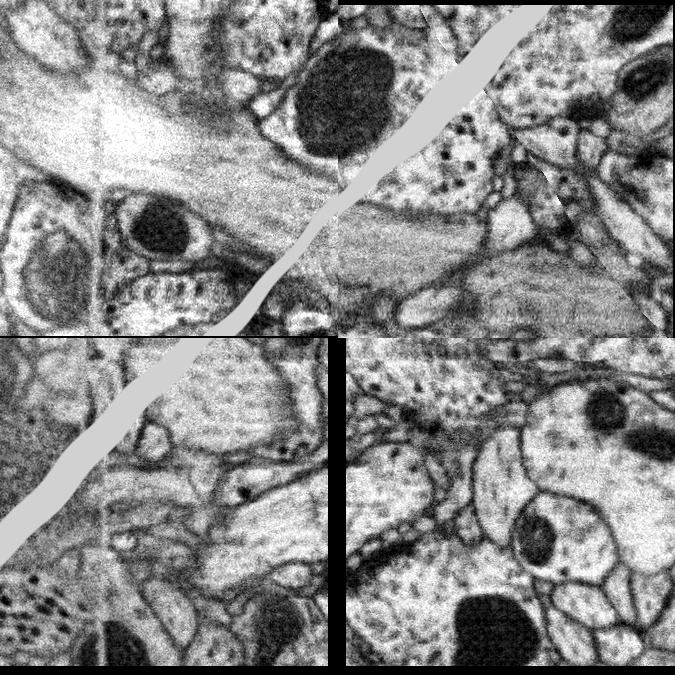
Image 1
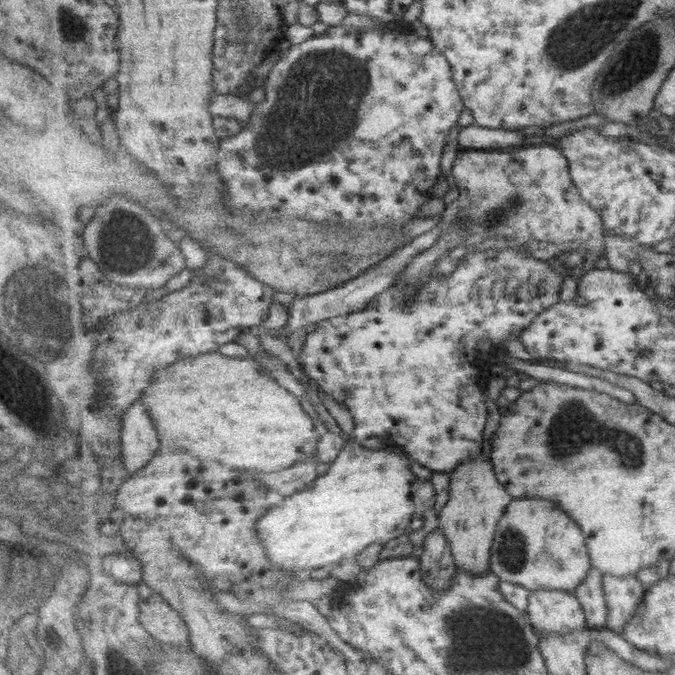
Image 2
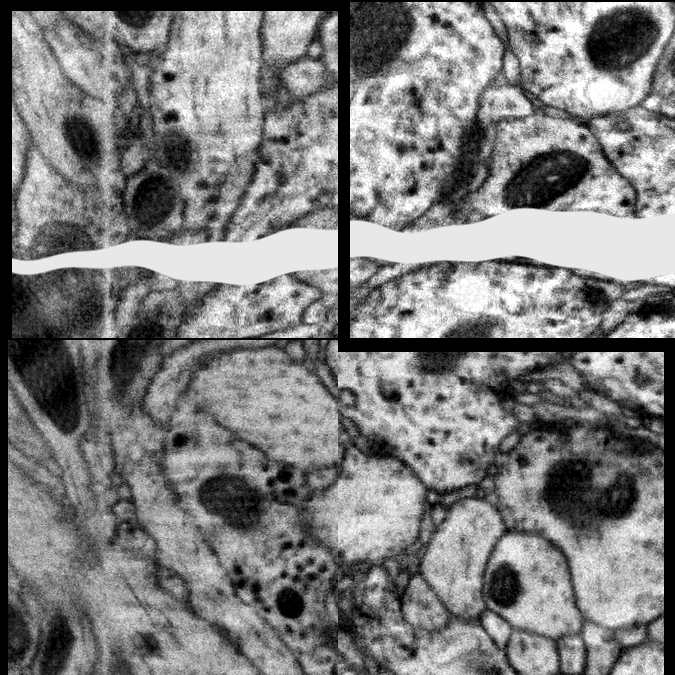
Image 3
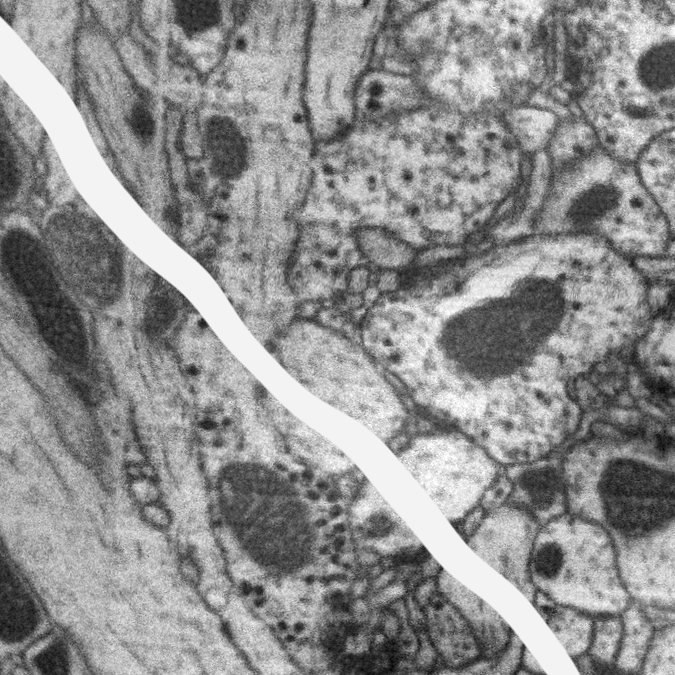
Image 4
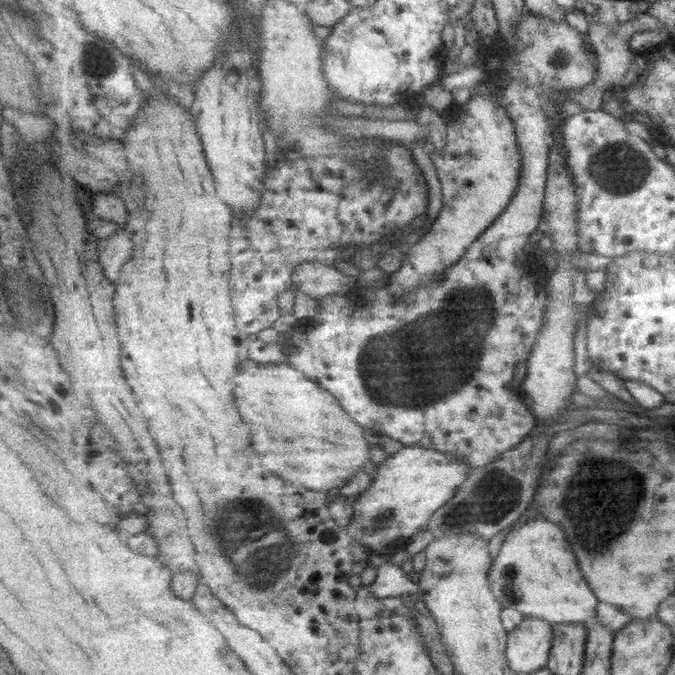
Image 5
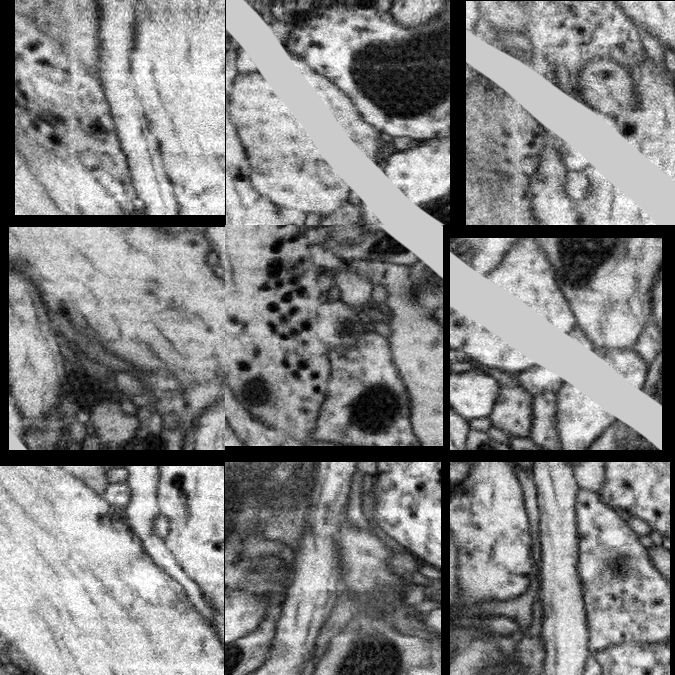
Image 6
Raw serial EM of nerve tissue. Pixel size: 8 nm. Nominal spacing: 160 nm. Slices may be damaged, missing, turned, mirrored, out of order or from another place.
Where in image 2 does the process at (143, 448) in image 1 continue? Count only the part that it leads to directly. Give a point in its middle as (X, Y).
(140, 436)

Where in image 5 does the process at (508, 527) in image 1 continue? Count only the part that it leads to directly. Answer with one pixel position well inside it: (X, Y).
(456, 588)

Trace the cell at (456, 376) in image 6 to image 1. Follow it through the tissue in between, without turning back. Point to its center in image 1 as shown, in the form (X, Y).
(589, 606)

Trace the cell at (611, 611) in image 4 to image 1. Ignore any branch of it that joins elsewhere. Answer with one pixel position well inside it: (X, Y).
(558, 540)

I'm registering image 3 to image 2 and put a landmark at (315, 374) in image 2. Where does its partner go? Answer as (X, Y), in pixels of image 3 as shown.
(337, 367)

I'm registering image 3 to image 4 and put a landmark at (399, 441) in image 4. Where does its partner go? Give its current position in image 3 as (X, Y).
(343, 472)

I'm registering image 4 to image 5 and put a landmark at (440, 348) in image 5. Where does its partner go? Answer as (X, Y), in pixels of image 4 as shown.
(506, 337)

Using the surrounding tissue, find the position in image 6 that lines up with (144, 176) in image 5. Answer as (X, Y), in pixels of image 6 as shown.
(619, 84)

